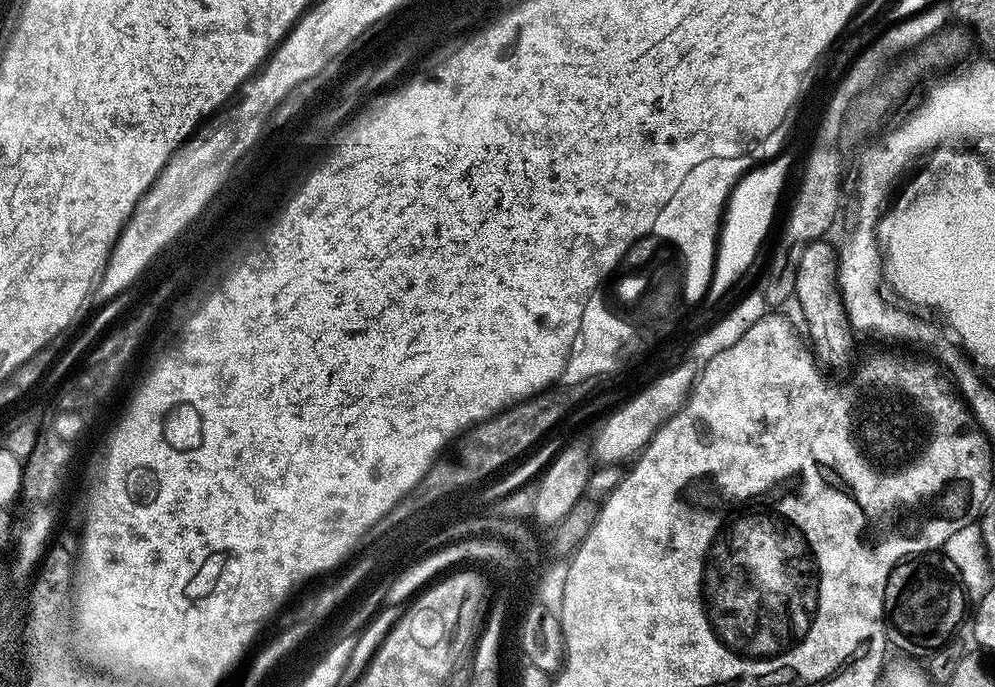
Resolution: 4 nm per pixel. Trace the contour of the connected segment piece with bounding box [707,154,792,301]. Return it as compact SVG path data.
M780 154L775 159L761 163L753 167L751 172L744 173L736 186L732 190L732 195L728 198L728 203L724 209L724 219L720 225L720 235L716 245L716 261L712 267L712 281L708 287L707 299L720 300L744 275L748 272L748 267L756 260L756 255L760 252L760 247L764 244L764 239L768 236L768 231L772 228L772 219L776 216L776 207L780 204L780 195L784 192L784 179L788 176L788 171L792 168L792 160L787 154Z

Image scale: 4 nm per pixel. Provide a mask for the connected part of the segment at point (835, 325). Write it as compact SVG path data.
M827 239L815 240L805 246L802 260L797 268L795 302L800 303L800 312L808 323L807 339L814 349L814 355L821 365L840 365L845 357L854 352L852 333L854 327L848 319L845 301L841 296L841 285L837 249L827 244Z

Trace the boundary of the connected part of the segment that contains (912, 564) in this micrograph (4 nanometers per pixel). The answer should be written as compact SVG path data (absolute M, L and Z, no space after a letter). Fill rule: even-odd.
M921 554L900 561L886 582L884 595L884 627L888 643L904 652L931 654L957 635L956 627L964 620L964 607L970 600L965 595L963 578L950 557L943 554Z

